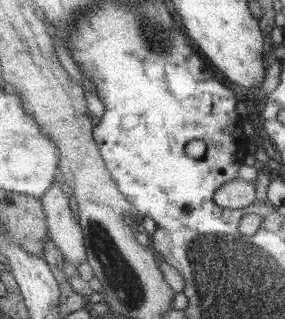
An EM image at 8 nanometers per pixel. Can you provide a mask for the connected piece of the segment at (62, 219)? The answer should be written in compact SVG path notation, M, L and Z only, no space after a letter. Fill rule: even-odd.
M56 180L51 190L40 199L48 216L51 241L57 243L65 261L78 266L86 260L84 233L69 210L69 199L67 194L61 191L59 180Z

